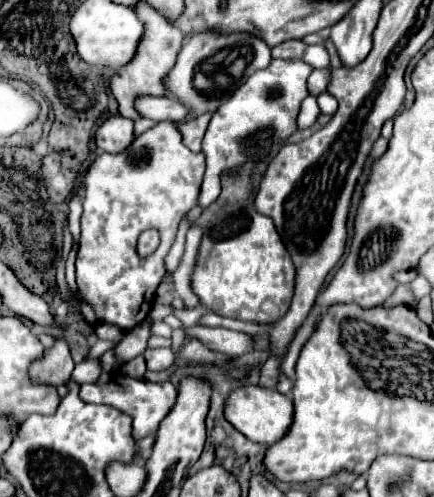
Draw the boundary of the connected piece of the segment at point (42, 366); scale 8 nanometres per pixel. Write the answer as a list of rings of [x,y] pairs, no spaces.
[[[55,340],[55,346],[45,350],[43,360],[35,360],[35,366],[31,366],[31,380],[59,386],[65,384],[73,372],[73,358],[69,354],[65,340]]]

